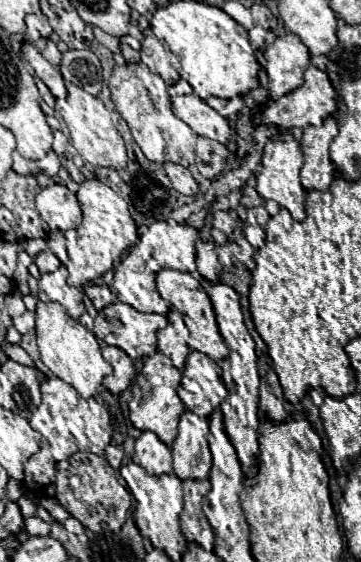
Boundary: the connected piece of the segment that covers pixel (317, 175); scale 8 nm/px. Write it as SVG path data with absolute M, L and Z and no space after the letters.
M327 118L321 126L309 126L301 138L303 168L301 184L305 190L327 192L335 178L335 166L329 158L329 144L337 136L337 122Z

